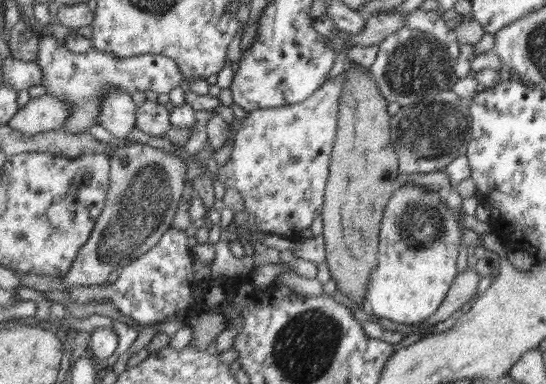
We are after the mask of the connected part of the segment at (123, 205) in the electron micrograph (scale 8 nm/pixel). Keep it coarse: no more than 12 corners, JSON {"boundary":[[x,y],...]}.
{"boundary":[[120,144],[106,202],[63,277],[42,292],[104,285],[172,227],[186,163]]}

